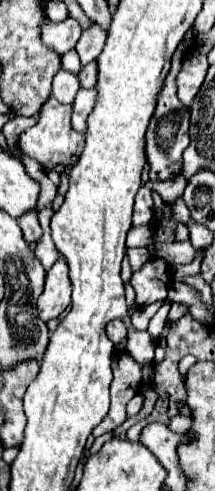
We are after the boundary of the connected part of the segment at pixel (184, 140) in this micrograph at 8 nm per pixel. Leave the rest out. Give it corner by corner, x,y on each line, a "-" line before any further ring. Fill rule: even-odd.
179,47
173,55
173,63
171,63
171,69
165,77
165,83
157,95
157,109
155,109
155,115
149,123
149,129
145,134
146,141
146,158
151,165
151,173
149,177
153,181
169,181
177,175
181,175
181,169
183,169
183,151
185,147
189,145
189,109
185,105
181,105
181,101
177,99
177,87
175,87
175,77
177,77
177,71
181,67
181,59
183,59
183,49
-
171,139
177,139
177,145
173,145

